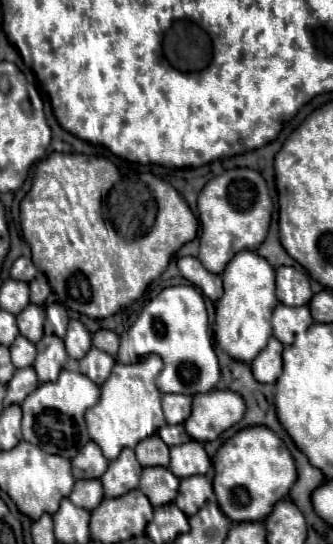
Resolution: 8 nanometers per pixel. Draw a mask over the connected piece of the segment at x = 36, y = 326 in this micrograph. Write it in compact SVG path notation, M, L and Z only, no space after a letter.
M27 305L17 315L17 327L23 337L27 337L31 343L37 343L43 337L43 323L45 323L45 309L39 305Z

